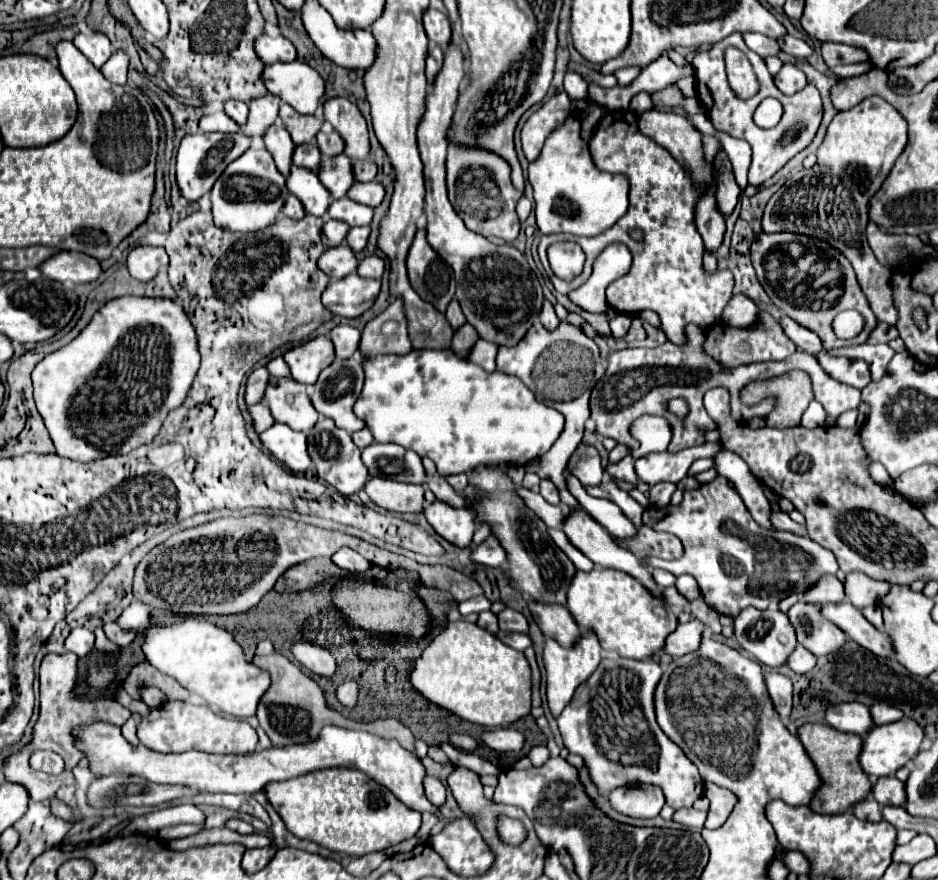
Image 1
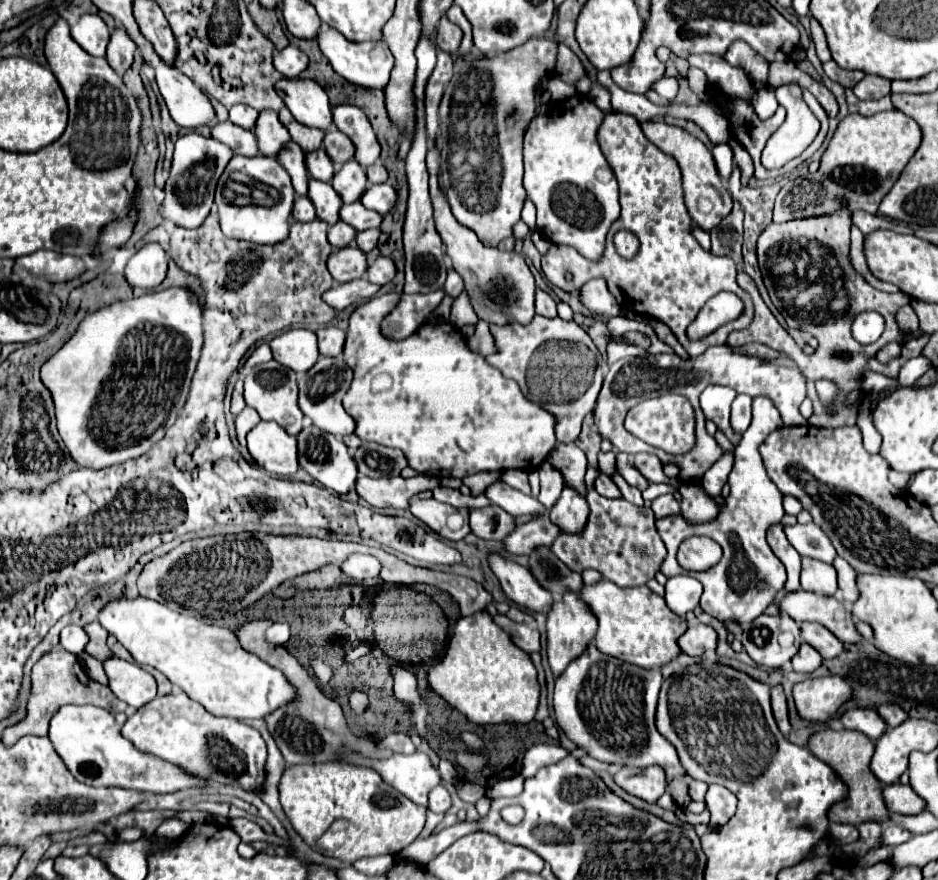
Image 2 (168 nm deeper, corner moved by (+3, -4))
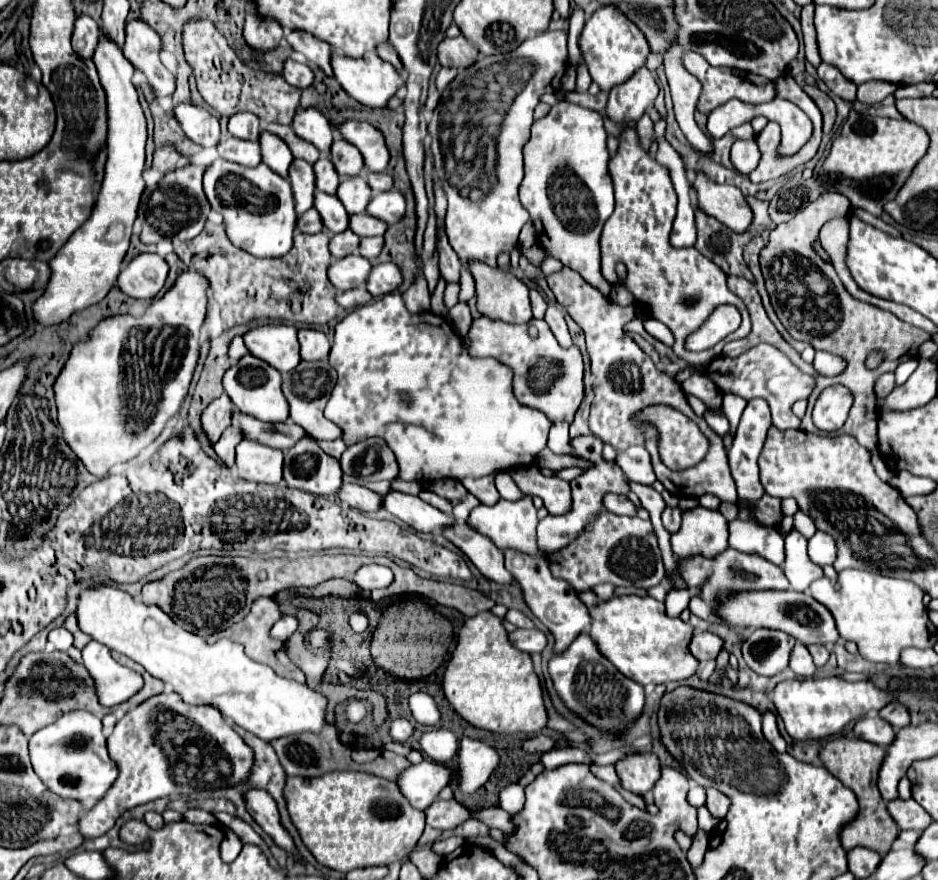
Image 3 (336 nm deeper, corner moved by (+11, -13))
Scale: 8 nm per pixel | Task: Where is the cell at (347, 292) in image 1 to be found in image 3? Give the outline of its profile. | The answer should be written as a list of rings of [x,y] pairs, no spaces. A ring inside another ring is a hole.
[[[354,288],[354,290],[346,290],[346,292],[338,292],[336,294],[336,304],[340,308],[344,308],[344,310],[350,310],[350,308],[356,308],[356,306],[364,306],[370,300],[372,300],[372,296],[364,288]]]

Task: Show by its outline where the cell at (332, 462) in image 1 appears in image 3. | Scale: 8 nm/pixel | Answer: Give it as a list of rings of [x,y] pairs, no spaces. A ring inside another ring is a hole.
[[[304,436],[284,456],[284,480],[290,488],[318,496],[334,496],[342,486],[342,468],[316,440]]]

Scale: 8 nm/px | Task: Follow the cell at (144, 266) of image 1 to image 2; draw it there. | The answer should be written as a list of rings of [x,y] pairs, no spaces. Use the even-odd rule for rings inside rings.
[[[148,243],[134,253],[126,265],[126,279],[132,287],[156,289],[168,271],[166,251],[158,243]]]

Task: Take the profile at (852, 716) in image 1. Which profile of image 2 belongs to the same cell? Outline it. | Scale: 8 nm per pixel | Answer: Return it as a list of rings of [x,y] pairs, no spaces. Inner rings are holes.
[[[854,707],[848,709],[842,719],[846,729],[856,729],[864,735],[868,735],[872,741],[880,739],[880,733],[884,733],[884,729],[888,725],[884,725],[884,719],[876,713],[876,709],[866,709],[866,707]]]

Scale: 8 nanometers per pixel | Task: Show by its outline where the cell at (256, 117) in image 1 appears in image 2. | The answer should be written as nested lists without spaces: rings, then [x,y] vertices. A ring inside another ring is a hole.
[[[274,111],[260,113],[254,133],[258,137],[260,151],[268,157],[276,157],[280,153],[280,149],[290,141],[288,129],[278,121],[278,113],[274,113]]]

